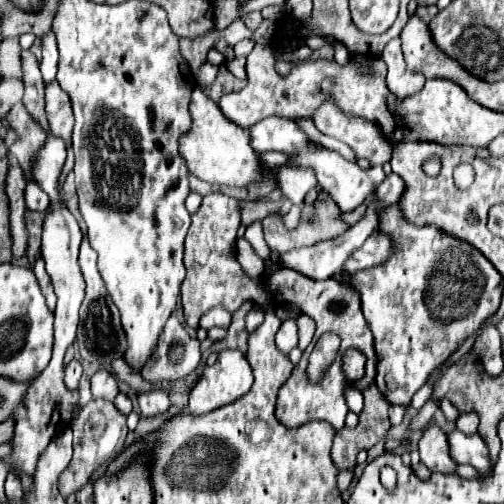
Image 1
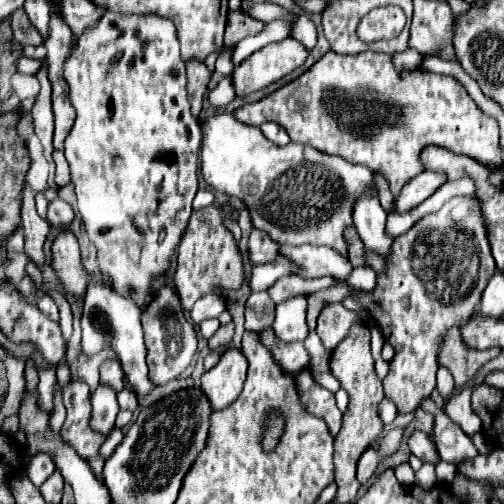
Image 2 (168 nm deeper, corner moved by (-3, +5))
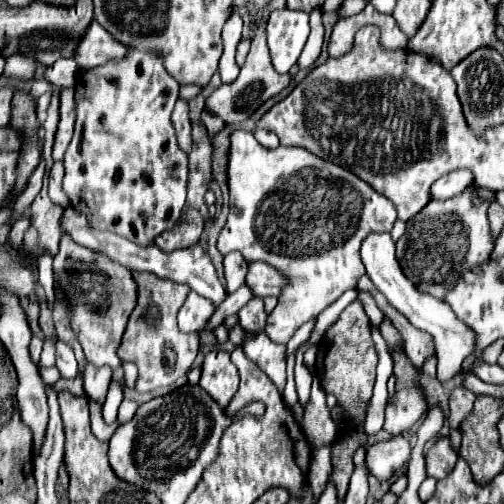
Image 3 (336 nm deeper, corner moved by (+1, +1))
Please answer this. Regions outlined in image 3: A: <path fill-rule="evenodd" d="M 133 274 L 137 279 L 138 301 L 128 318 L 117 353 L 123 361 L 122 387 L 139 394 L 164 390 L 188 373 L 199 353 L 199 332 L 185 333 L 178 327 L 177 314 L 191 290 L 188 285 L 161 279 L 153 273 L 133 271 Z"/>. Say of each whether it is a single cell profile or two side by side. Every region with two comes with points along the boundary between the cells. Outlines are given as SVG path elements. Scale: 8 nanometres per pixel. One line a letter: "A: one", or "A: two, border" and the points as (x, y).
A: two, border (123, 362), (131, 361), (135, 365), (137, 376), (134, 390)

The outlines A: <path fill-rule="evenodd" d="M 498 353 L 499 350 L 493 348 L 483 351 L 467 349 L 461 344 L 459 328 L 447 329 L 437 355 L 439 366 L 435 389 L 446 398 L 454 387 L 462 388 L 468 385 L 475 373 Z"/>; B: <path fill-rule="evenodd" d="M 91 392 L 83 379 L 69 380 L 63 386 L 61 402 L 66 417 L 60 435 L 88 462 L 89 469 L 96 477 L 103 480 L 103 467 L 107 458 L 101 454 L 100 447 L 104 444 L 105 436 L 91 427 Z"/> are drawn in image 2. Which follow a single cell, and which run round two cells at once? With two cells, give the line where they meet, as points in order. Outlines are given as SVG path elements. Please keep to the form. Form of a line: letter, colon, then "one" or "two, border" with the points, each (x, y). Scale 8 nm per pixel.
A: two, border (439, 366), (443, 366), (449, 372), (455, 386)
B: one

